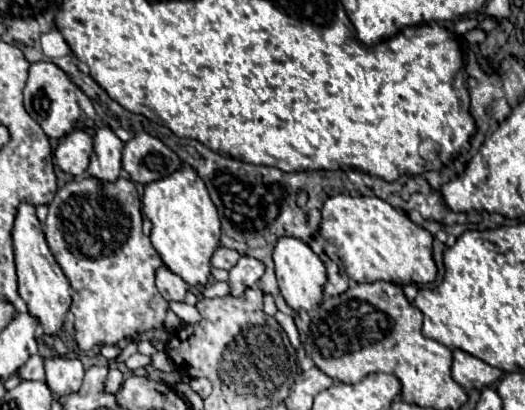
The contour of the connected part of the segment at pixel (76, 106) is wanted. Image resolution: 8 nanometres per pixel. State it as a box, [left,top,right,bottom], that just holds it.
[23,61,95,139]

